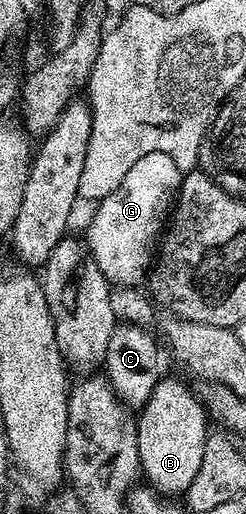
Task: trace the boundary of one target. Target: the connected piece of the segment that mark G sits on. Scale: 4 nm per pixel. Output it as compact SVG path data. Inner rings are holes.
M148 152L148 156L140 156L140 160L124 172L120 188L95 205L98 207L90 218L84 245L100 272L104 272L106 279L115 287L138 286L141 278L143 281L147 277L183 177L183 171L176 168L176 160L172 160L172 156L164 152Z

